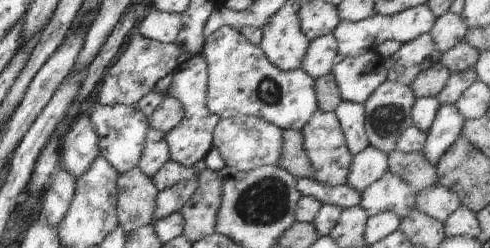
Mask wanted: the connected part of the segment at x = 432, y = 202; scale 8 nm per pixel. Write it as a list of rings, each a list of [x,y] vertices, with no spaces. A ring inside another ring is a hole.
[[[435,184],[416,196],[416,209],[441,223],[445,223],[462,205],[447,188]]]

